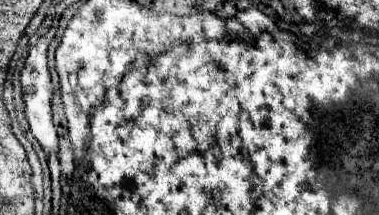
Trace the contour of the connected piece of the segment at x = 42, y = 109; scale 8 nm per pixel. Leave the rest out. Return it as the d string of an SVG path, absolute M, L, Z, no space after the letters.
M50 35L38 39L36 45L30 47L26 65L20 73L20 83L24 87L24 101L26 101L26 117L32 123L32 119L42 119L50 115L50 105L48 101L54 95L54 85L50 81L50 71L48 71L48 45L50 45Z

